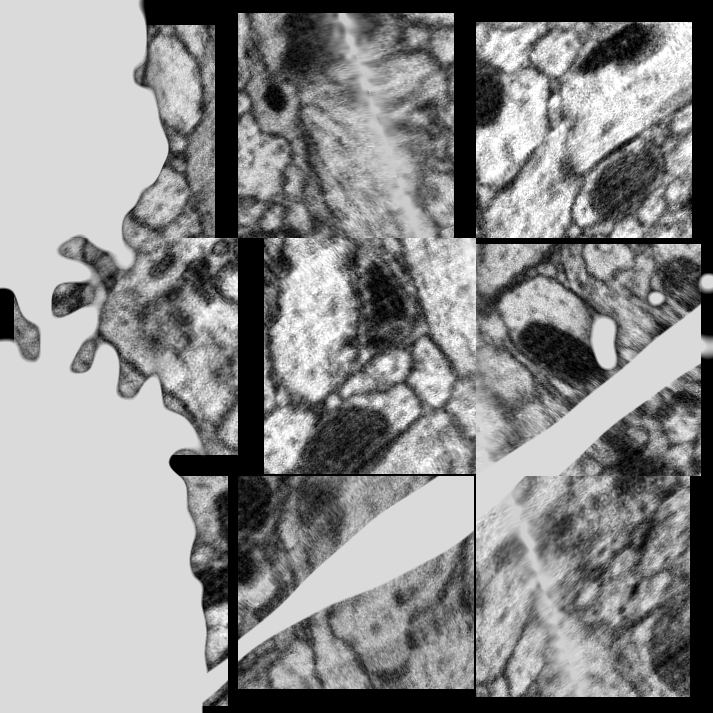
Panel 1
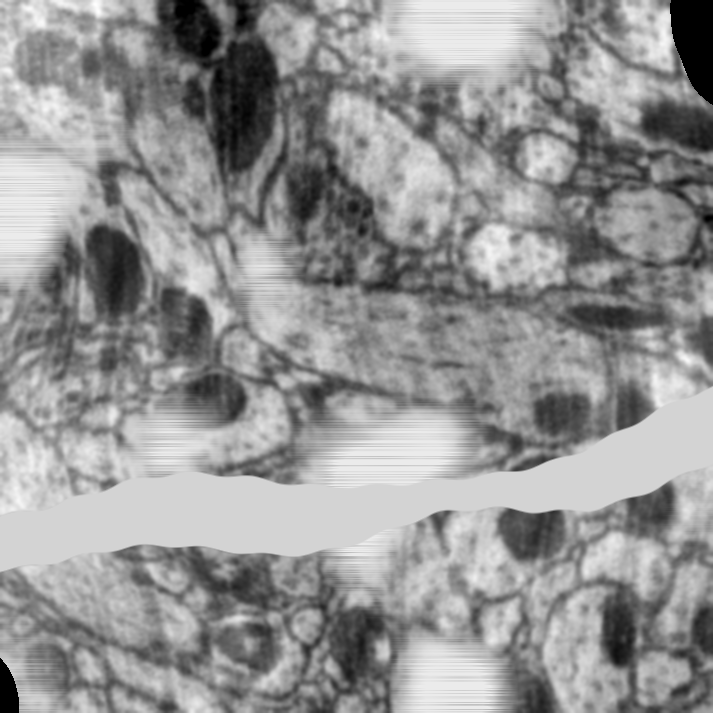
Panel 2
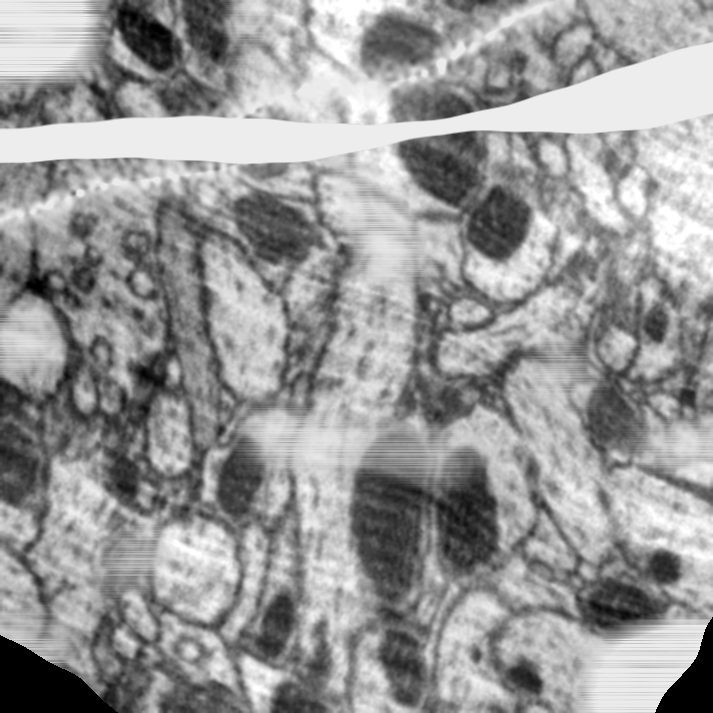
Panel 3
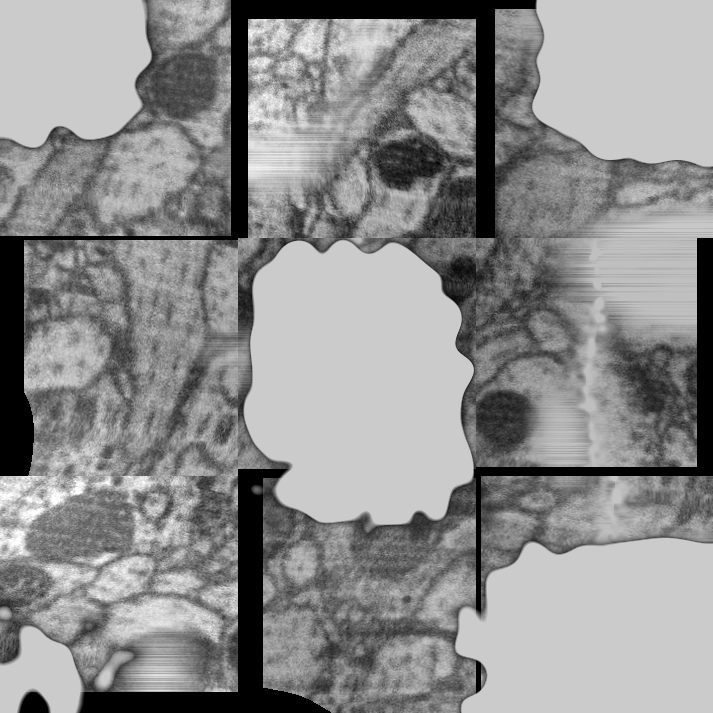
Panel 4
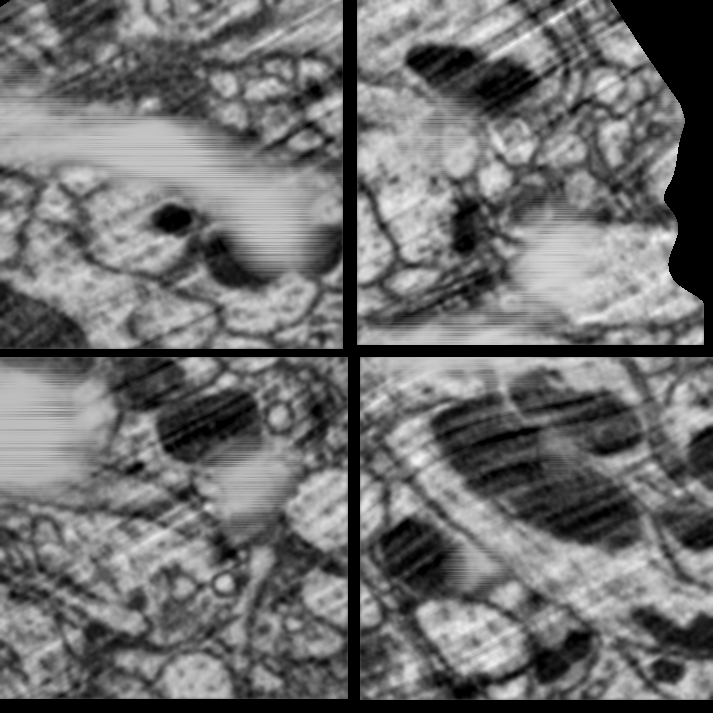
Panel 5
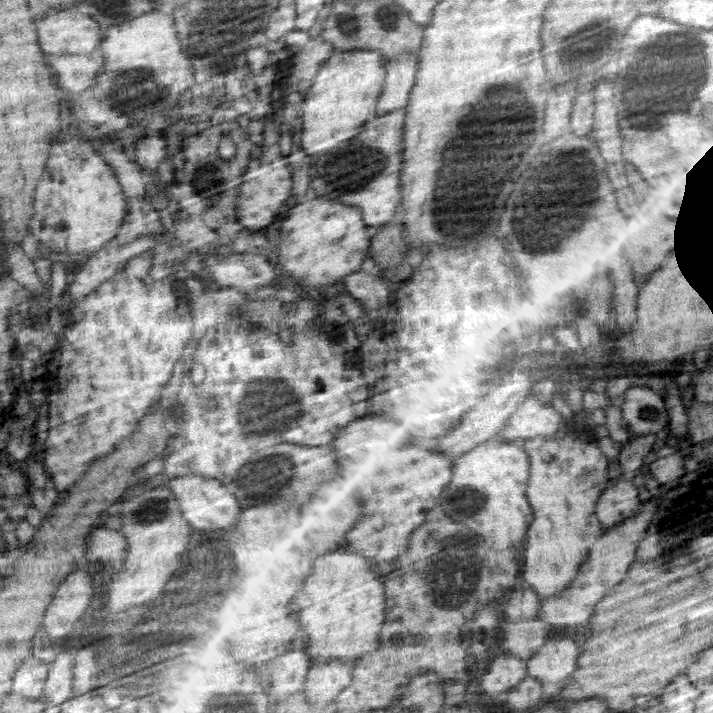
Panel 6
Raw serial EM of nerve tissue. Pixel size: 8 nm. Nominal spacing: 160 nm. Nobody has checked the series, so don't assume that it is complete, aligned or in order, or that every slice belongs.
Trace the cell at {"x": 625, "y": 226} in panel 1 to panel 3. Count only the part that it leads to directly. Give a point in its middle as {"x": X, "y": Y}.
{"x": 614, "y": 351}

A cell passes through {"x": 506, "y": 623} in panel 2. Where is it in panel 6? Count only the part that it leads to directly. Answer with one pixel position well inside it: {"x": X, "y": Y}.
{"x": 645, "y": 236}

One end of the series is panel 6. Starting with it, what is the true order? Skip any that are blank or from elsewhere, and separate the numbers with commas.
6, 5, 4, 3, 2, 1

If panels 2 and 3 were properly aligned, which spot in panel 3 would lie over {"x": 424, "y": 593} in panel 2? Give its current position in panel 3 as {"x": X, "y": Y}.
{"x": 547, "y": 442}

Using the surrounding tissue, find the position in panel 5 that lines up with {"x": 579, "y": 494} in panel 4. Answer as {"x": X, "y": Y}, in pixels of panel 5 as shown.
{"x": 318, "y": 147}

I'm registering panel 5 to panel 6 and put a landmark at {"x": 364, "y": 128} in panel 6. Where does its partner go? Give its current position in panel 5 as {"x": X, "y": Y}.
{"x": 479, "y": 584}

